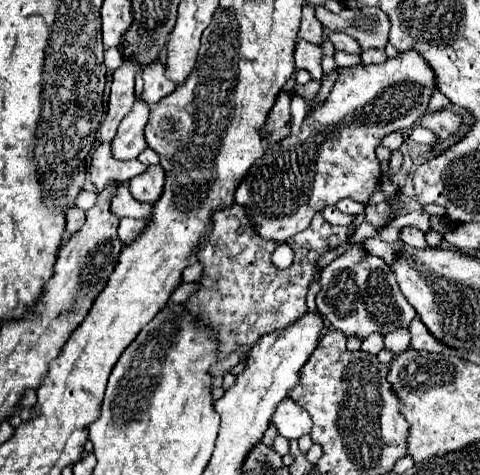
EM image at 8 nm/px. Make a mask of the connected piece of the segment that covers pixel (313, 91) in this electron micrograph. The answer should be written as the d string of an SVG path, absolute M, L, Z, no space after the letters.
M309 80L307 84L303 84L303 86L299 86L299 84L295 84L291 90L289 90L289 96L293 98L293 96L301 96L303 100L305 100L305 104L307 104L307 112L311 112L311 110L315 110L317 106L321 106L323 102L319 102L319 88L321 88L321 80Z

